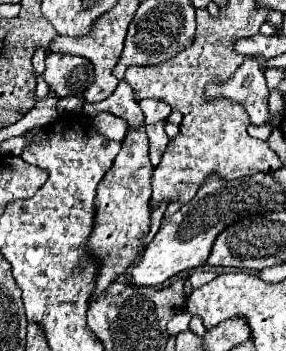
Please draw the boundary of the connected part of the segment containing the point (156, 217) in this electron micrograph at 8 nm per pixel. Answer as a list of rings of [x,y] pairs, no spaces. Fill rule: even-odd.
[[[160,203],[158,207],[150,207],[150,231],[146,235],[146,239],[152,239],[158,231],[158,225],[162,223],[162,217],[164,217],[164,211],[166,211],[166,203]]]

